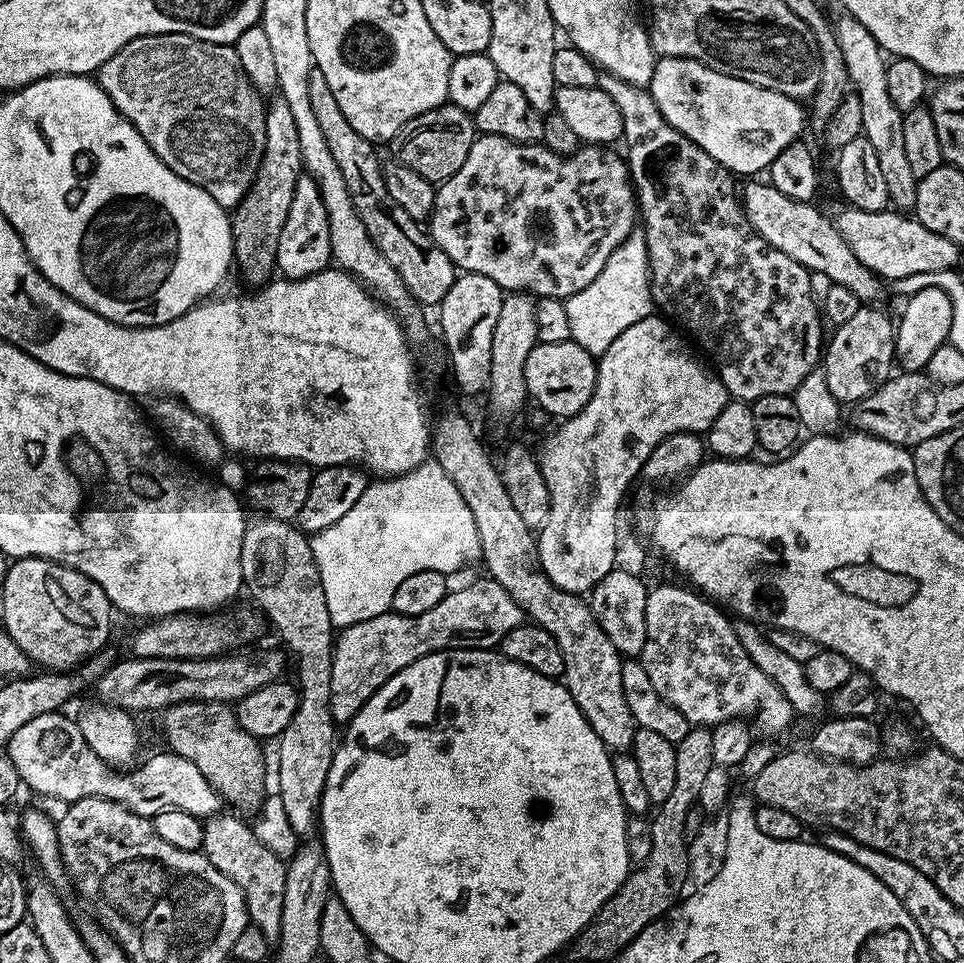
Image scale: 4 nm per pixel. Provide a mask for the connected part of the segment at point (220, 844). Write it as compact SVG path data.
M213 815L203 821L204 856L242 890L251 927L262 930L269 942L275 942L280 939L282 898L286 894L288 865L258 840L253 827L249 823L243 824L239 815L224 815Z

